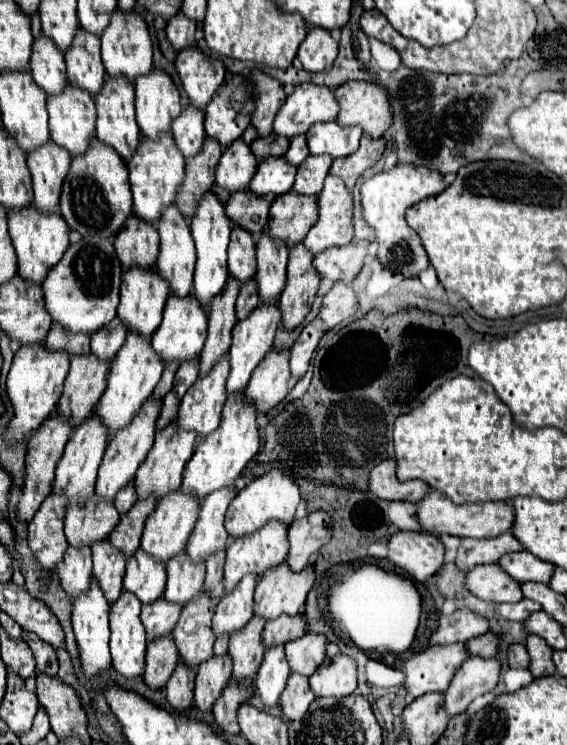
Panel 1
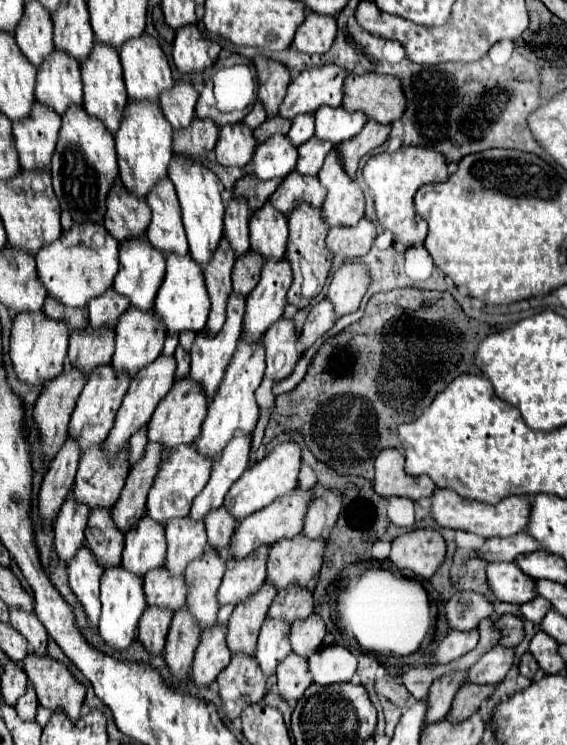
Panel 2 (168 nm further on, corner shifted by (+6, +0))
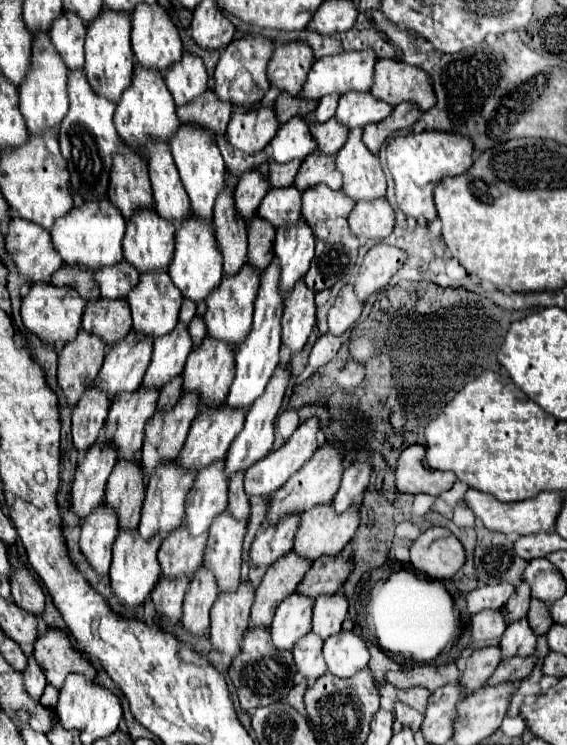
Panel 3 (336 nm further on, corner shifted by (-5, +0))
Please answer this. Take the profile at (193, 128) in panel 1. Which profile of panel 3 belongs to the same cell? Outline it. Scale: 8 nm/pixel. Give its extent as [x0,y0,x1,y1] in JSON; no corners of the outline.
[164,52,208,106]

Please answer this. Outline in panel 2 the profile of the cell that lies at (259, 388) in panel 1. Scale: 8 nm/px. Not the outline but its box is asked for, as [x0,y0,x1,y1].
[261,318,299,382]

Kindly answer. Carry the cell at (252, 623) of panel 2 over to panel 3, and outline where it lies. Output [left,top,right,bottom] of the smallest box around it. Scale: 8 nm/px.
[250,552,312,626]

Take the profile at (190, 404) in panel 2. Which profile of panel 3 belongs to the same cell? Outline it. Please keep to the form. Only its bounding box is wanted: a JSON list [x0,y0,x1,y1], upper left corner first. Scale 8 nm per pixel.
[184,336,234,410]

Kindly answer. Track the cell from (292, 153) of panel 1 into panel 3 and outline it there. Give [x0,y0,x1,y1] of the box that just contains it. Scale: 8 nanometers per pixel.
[308,94,340,124]

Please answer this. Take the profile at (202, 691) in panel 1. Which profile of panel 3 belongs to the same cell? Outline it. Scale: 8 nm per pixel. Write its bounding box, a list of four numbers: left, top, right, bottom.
[210,580,254,656]

